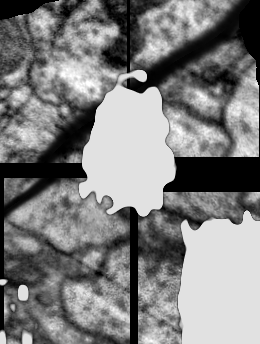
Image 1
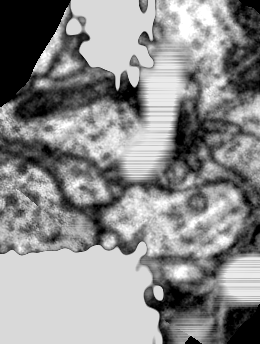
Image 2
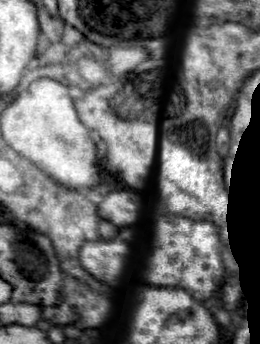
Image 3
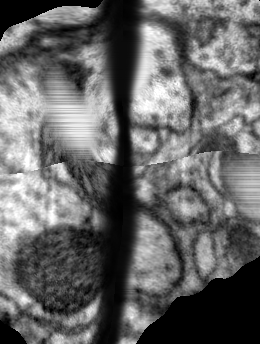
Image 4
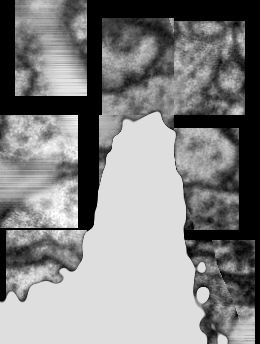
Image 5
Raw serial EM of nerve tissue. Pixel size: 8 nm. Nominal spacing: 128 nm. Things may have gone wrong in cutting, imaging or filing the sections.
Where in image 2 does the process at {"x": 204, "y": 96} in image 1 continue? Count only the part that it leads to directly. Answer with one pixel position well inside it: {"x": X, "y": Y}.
{"x": 67, "y": 63}

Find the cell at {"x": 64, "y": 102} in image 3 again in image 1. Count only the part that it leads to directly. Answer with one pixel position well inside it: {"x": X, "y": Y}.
{"x": 73, "y": 209}

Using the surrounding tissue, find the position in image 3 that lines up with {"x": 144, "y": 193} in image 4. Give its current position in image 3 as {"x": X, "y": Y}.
{"x": 70, "y": 160}

